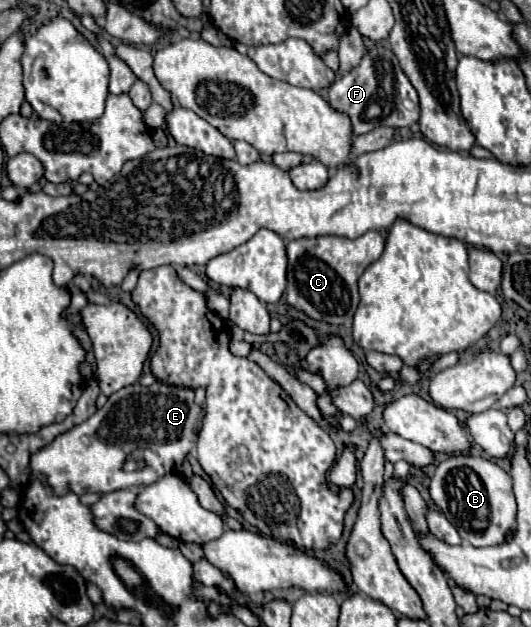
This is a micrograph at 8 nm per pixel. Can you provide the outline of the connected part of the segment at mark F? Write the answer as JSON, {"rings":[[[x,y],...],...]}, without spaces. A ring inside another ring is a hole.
{"rings":[[[371,47],[369,53],[361,59],[361,65],[352,73],[337,78],[328,88],[329,105],[349,115],[353,123],[353,135],[363,135],[375,127],[409,127],[419,119],[419,97],[407,75],[401,71],[399,61],[391,49]],[[381,89],[381,97],[377,97]]]}

